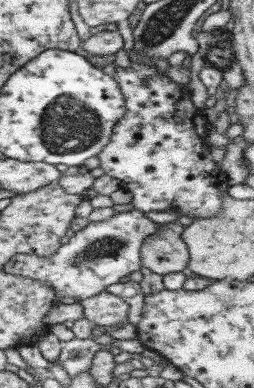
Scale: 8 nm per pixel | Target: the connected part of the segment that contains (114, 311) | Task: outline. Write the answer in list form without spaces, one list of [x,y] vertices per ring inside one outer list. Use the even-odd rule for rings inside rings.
[[[106,291],[80,302],[84,317],[98,326],[123,326],[129,322],[129,304]]]

